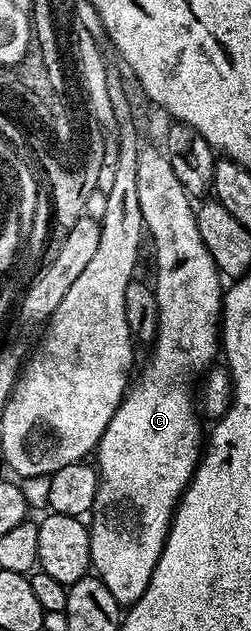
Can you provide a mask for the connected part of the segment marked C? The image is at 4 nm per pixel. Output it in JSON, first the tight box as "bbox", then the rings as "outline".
{"bbox":[88,146,224,606],"outline":[[[142,146],[138,152],[136,186],[139,187],[140,211],[149,243],[150,240],[154,243],[154,262],[158,266],[158,277],[152,280],[158,303],[158,332],[152,341],[154,353],[151,354],[138,385],[136,380],[122,397],[116,414],[112,414],[112,422],[108,422],[98,443],[98,489],[92,515],[88,520],[90,567],[93,575],[102,580],[108,590],[112,590],[112,598],[116,598],[116,602],[123,606],[134,604],[142,597],[144,590],[148,590],[152,570],[156,570],[156,562],[166,544],[174,510],[202,459],[204,428],[202,432],[202,424],[198,421],[200,412],[196,407],[195,397],[190,397],[190,392],[186,389],[186,379],[197,372],[197,376],[205,373],[215,363],[214,355],[219,355],[224,295],[223,277],[212,254],[208,254],[208,246],[204,246],[204,238],[200,238],[200,226],[196,226],[195,205],[184,186],[180,186],[176,173],[172,171],[170,159],[161,147]]]}

